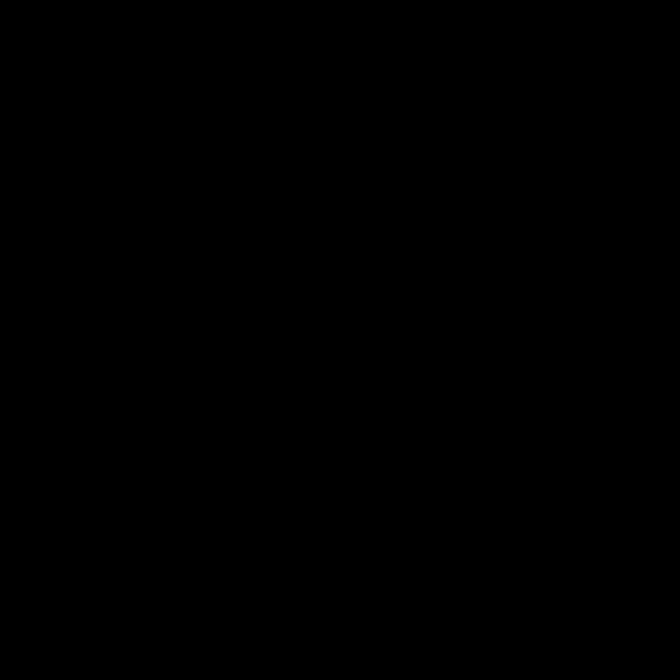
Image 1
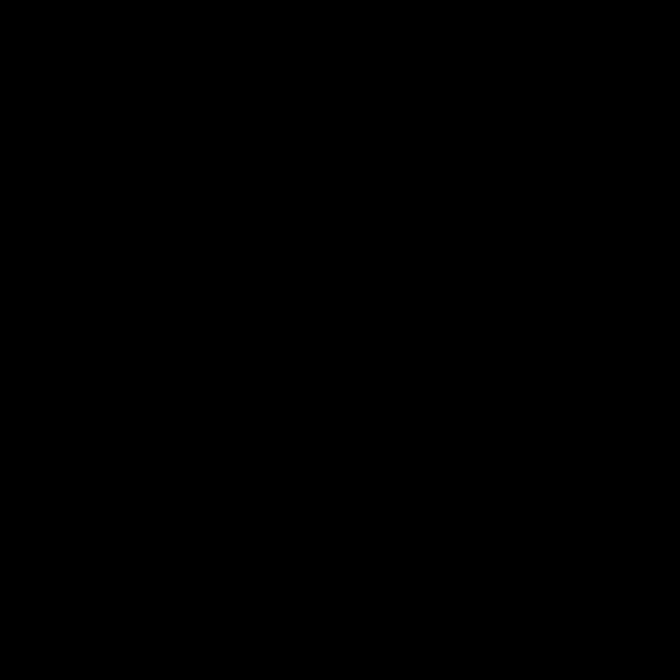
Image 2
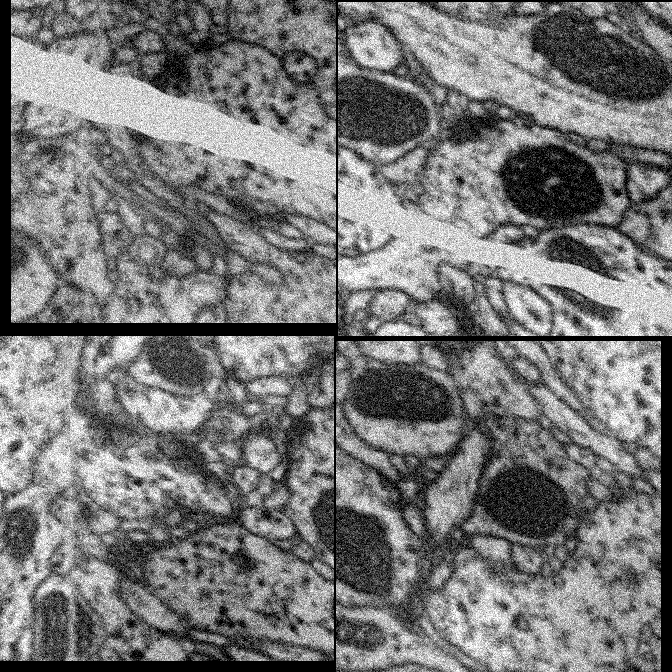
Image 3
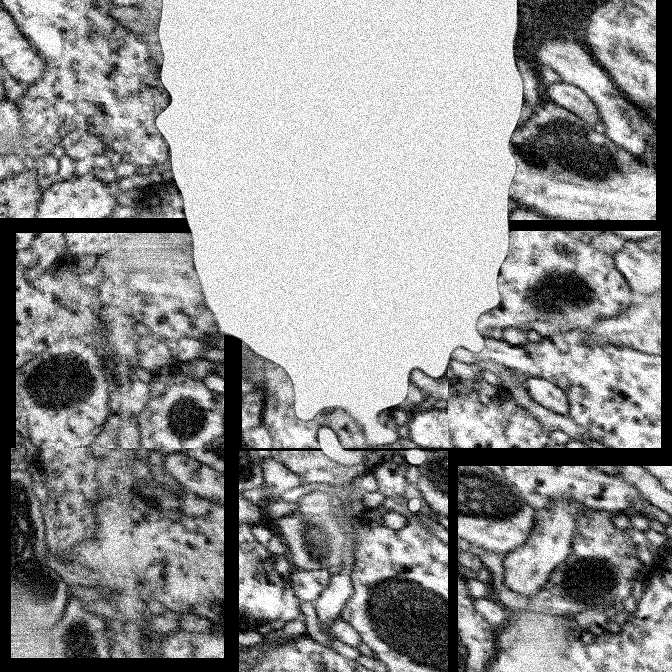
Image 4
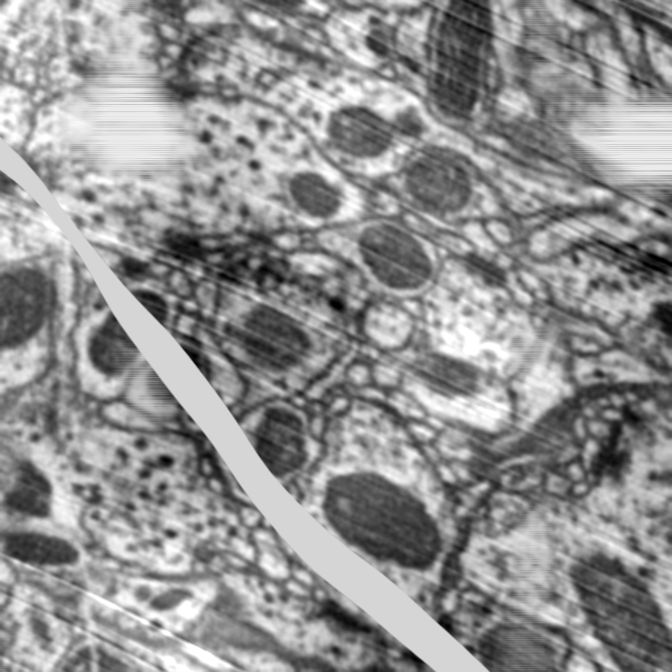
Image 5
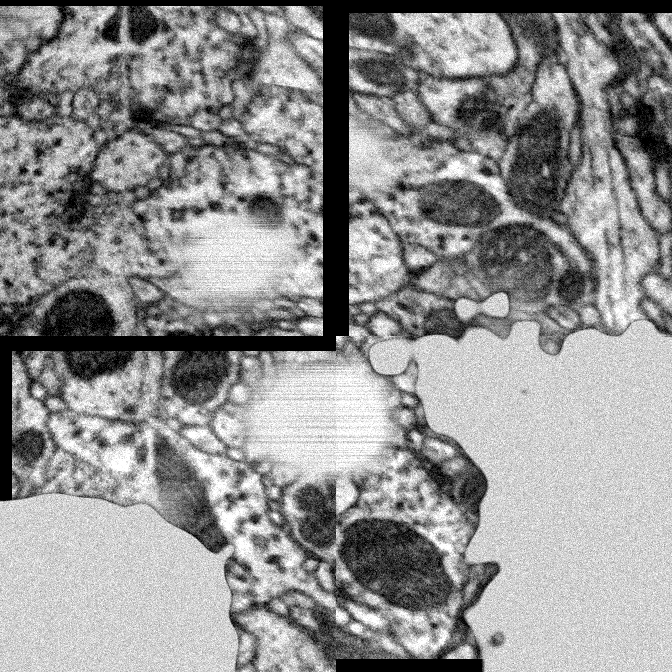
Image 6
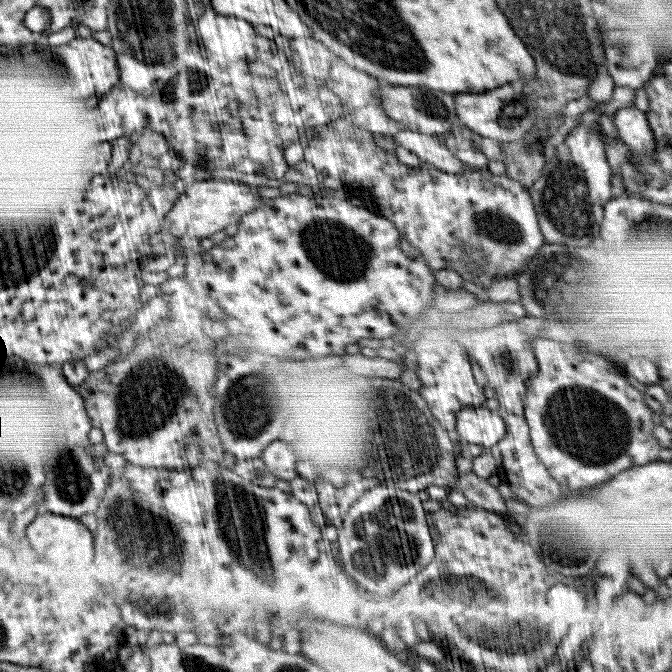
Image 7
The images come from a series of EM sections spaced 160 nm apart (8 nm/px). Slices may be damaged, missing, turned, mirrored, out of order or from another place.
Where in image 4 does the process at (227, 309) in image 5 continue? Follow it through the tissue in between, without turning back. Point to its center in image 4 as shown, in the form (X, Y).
(343, 432)

